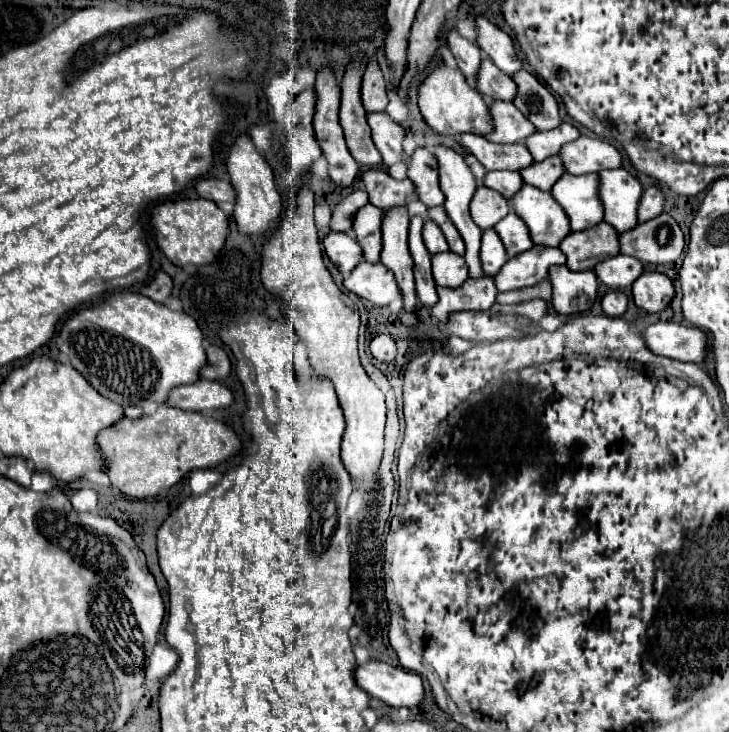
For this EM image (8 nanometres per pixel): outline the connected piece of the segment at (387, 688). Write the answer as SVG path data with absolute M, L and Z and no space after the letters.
M370 659L354 669L354 681L368 695L384 701L390 707L418 707L424 699L420 675L394 667L384 661Z

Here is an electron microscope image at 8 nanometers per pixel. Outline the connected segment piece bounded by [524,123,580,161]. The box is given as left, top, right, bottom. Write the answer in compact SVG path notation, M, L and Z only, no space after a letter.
M560 123L556 129L532 133L532 137L528 137L524 141L524 145L528 147L528 151L534 157L534 161L544 161L546 157L558 155L560 147L564 143L570 143L570 141L574 141L578 137L580 137L580 133L578 133L578 129L574 125Z

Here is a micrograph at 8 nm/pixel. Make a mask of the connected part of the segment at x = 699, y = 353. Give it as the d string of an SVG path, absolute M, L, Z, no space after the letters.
M680 323L650 325L644 331L644 341L652 353L676 361L704 363L708 355L706 333L702 329L686 327Z

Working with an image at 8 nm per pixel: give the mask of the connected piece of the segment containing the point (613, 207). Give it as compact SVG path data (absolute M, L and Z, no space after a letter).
M610 169L598 173L598 197L604 207L604 221L618 233L636 227L638 203L642 195L640 183L626 169Z

